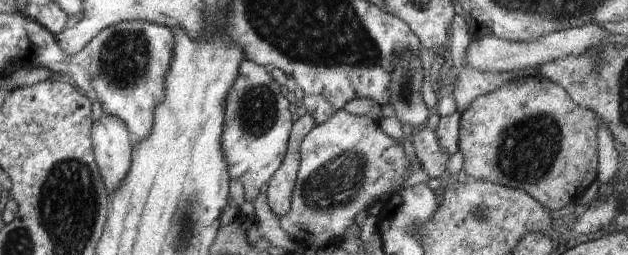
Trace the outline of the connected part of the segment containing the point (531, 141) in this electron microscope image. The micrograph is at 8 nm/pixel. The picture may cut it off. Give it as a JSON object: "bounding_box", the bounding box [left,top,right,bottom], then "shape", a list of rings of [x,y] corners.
{"bounding_box":[458,74,598,212],"shape":[[[540,74],[529,77],[517,77],[512,81],[504,83],[494,92],[476,97],[469,108],[459,114],[460,134],[458,135],[459,151],[464,157],[463,169],[472,180],[490,181],[494,184],[518,189],[529,194],[545,211],[550,212],[567,206],[576,201],[593,184],[597,177],[598,168],[598,124],[597,116],[587,108],[578,106],[571,96],[561,86],[554,84],[551,80],[541,77]]]}

